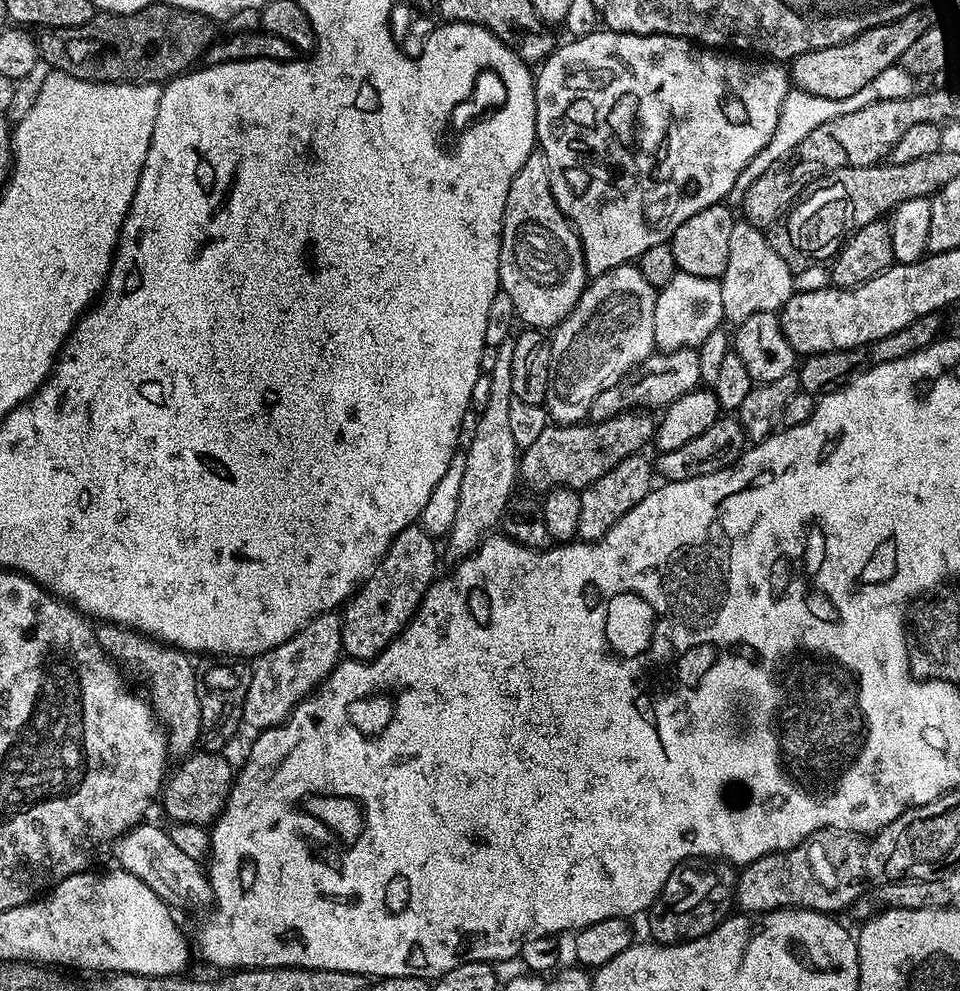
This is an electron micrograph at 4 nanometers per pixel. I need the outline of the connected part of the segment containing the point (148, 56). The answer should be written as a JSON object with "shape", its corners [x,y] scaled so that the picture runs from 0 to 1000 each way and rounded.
{"shape":[[[159,2],[140,14],[102,14],[90,26],[52,28],[40,36],[43,62],[51,70],[103,85],[166,85],[191,77],[220,44],[222,21],[214,16]]]}

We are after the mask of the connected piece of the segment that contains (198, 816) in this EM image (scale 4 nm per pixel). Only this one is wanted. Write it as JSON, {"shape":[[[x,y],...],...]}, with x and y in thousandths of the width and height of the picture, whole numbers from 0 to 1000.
{"shape":[[[204,757],[184,770],[188,772],[184,773],[183,780],[181,775],[169,795],[171,819],[176,823],[176,828],[220,834],[232,821],[238,803],[242,799],[244,771],[242,775],[241,769],[229,762],[233,761],[225,757]]]}

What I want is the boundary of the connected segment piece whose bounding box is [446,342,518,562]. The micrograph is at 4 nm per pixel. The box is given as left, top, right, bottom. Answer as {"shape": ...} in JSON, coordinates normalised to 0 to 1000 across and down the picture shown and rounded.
{"shape":[[[536,346],[517,351],[519,365],[510,377],[510,403],[506,414],[498,417],[500,424],[492,436],[492,445],[484,457],[485,478],[481,478],[481,495],[477,503],[475,518],[471,520],[471,533],[466,539],[467,557],[472,566],[478,567],[491,561],[500,546],[520,530],[521,522],[529,513],[529,506],[539,495],[540,453],[531,435],[531,406],[533,399],[533,366]]]}

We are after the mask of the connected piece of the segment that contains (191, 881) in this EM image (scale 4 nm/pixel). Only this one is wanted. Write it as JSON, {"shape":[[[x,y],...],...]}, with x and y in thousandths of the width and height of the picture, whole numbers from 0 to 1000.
{"shape":[[[154,830],[143,831],[120,849],[121,868],[125,871],[122,873],[142,886],[148,886],[148,890],[152,890],[152,894],[156,894],[156,898],[177,914],[189,912],[192,916],[208,916],[211,912],[220,913],[221,892],[209,869],[197,866],[170,835],[167,837],[165,832]]]}

